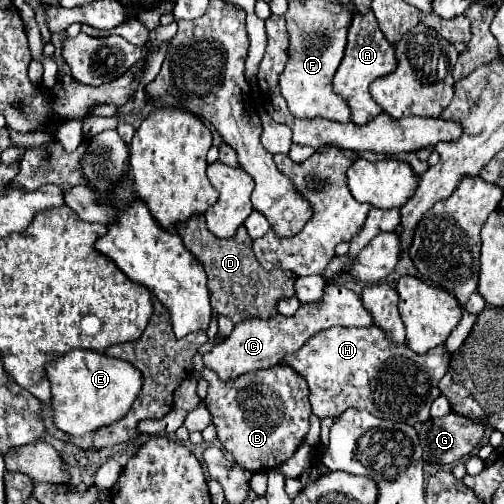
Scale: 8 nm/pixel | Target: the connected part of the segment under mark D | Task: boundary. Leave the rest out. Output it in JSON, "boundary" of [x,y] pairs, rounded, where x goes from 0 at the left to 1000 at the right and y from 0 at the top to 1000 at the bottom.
{"boundary":[[[391,425],[367,437],[363,444],[351,444],[347,456],[355,456],[355,468],[367,480],[367,492],[391,508],[391,516],[403,520],[407,540],[415,548],[415,575],[419,575],[419,603],[427,623],[442,623],[462,635],[462,643],[474,643],[478,635],[534,635],[550,623],[550,599],[565,591],[585,587],[585,560],[589,560],[589,591],[597,603],[625,603],[645,579],[649,556],[641,548],[605,548],[593,552],[565,536],[542,536],[526,540],[518,524],[510,520],[502,496],[498,496],[498,468],[490,464],[486,448],[474,448],[466,468],[438,476],[423,468],[407,448],[407,429]]]}

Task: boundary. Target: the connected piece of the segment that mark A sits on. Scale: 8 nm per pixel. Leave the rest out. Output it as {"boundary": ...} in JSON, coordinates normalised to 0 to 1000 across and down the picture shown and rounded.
{"boundary":[[[704,24],[700,44],[692,52],[692,87],[685,95],[685,115],[661,155],[661,175],[669,187],[677,187],[692,210],[696,210],[696,242],[704,246],[724,246],[736,234],[744,234],[748,226],[760,222],[760,214],[752,214],[752,206],[736,194],[732,187],[732,171],[740,159],[776,147],[788,135],[788,111],[784,111],[784,91],[772,87],[772,79],[764,79],[760,63],[748,52],[748,40],[740,32],[740,24],[716,28]]]}

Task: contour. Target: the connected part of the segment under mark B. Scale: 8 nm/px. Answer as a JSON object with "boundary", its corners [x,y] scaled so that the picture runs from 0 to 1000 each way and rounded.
{"boundary":[[[569,722],[494,738],[454,758],[438,758],[411,730],[399,742],[383,738],[383,746],[403,746],[415,758],[407,802],[423,821],[431,865],[446,893],[462,901],[462,913],[490,937],[522,937],[558,925],[569,909],[581,905],[613,857],[613,770],[605,750],[589,746],[589,738],[569,730]]]}

